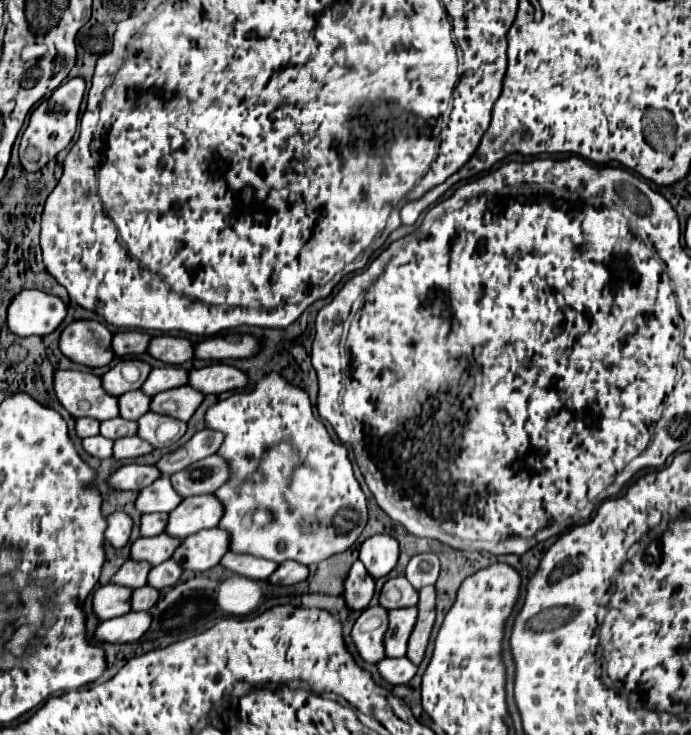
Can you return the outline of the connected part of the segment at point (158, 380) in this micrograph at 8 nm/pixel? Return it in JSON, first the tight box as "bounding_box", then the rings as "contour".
{"bounding_box":[143,366,189,396],"contour":[[[165,366],[165,368],[155,368],[147,382],[143,384],[143,392],[147,396],[155,396],[163,390],[171,390],[171,388],[179,388],[183,384],[189,384],[189,372],[183,368],[175,368],[175,366]]]}

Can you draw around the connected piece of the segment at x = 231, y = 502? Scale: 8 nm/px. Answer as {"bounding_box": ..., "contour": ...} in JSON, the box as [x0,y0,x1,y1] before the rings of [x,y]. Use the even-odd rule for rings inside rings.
{"bounding_box":[205,372,367,564],"contour":[[[271,372],[263,376],[257,386],[249,392],[237,392],[229,400],[221,400],[215,406],[211,406],[205,414],[205,424],[213,430],[219,430],[225,434],[225,442],[219,448],[219,456],[223,456],[233,468],[235,468],[235,478],[221,486],[215,496],[225,506],[225,514],[219,522],[221,528],[225,528],[231,534],[231,550],[237,554],[253,554],[257,558],[267,558],[277,564],[285,560],[295,560],[301,564],[317,564],[333,554],[345,552],[355,544],[355,540],[361,536],[365,524],[367,524],[367,500],[365,494],[353,474],[353,466],[347,456],[347,448],[335,444],[325,426],[313,416],[313,408],[309,402],[309,396],[283,380],[277,372]],[[311,432],[323,432],[325,436],[325,450],[327,450],[327,470],[319,470],[321,460],[319,454],[319,442],[315,442],[315,434]],[[287,440],[295,440],[301,444],[301,462],[293,472],[293,480],[289,486],[289,498],[291,498],[291,508],[295,514],[287,514]],[[323,476],[325,476],[325,486],[327,486],[327,498],[325,498],[325,508],[323,508]]]}

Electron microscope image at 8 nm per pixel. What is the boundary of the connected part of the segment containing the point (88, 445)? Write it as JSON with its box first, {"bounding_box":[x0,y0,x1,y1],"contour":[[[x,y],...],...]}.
{"bounding_box":[83,436,113,458],"contour":[[[103,436],[83,438],[83,448],[95,458],[111,458],[113,456],[113,440]]]}

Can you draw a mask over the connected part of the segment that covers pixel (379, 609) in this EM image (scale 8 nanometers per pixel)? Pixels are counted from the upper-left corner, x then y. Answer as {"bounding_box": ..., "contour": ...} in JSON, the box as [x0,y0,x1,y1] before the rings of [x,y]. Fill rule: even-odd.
{"bounding_box":[353,606,389,664],"contour":[[[370,606],[363,610],[353,626],[353,642],[361,654],[361,658],[369,664],[377,664],[385,658],[383,638],[387,632],[387,614],[389,610],[383,606]]]}

